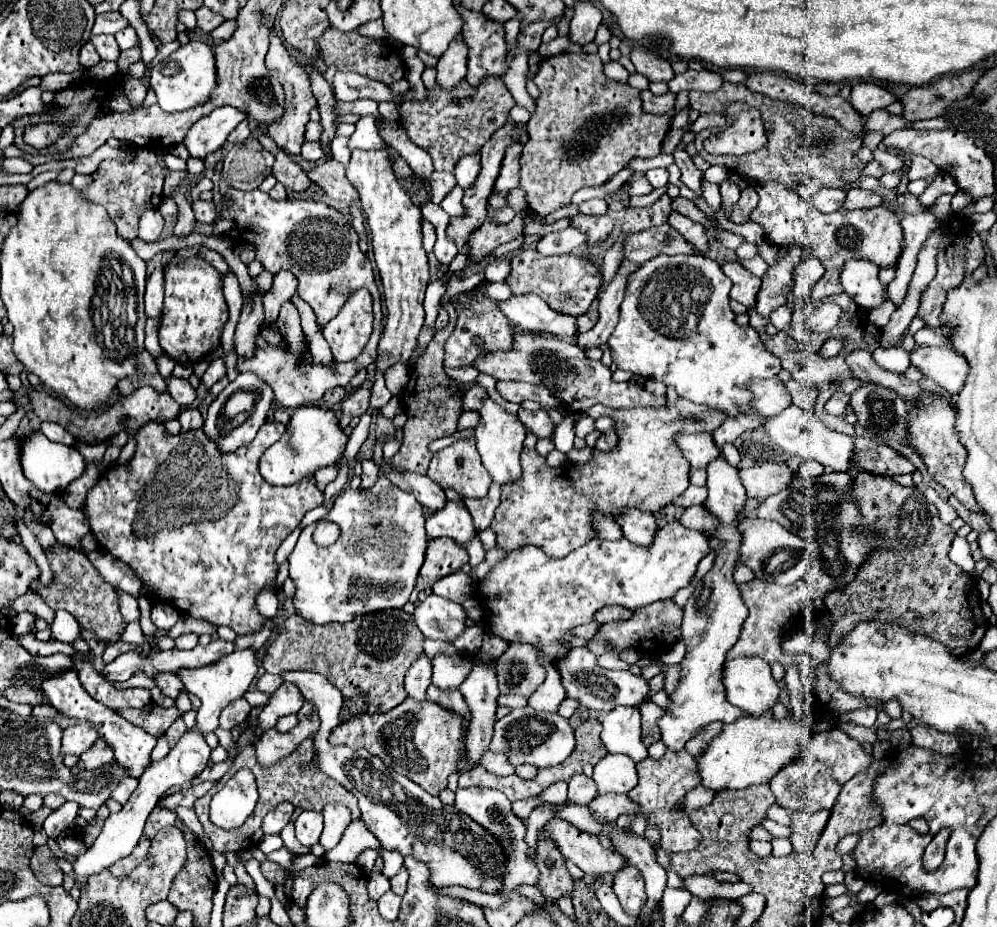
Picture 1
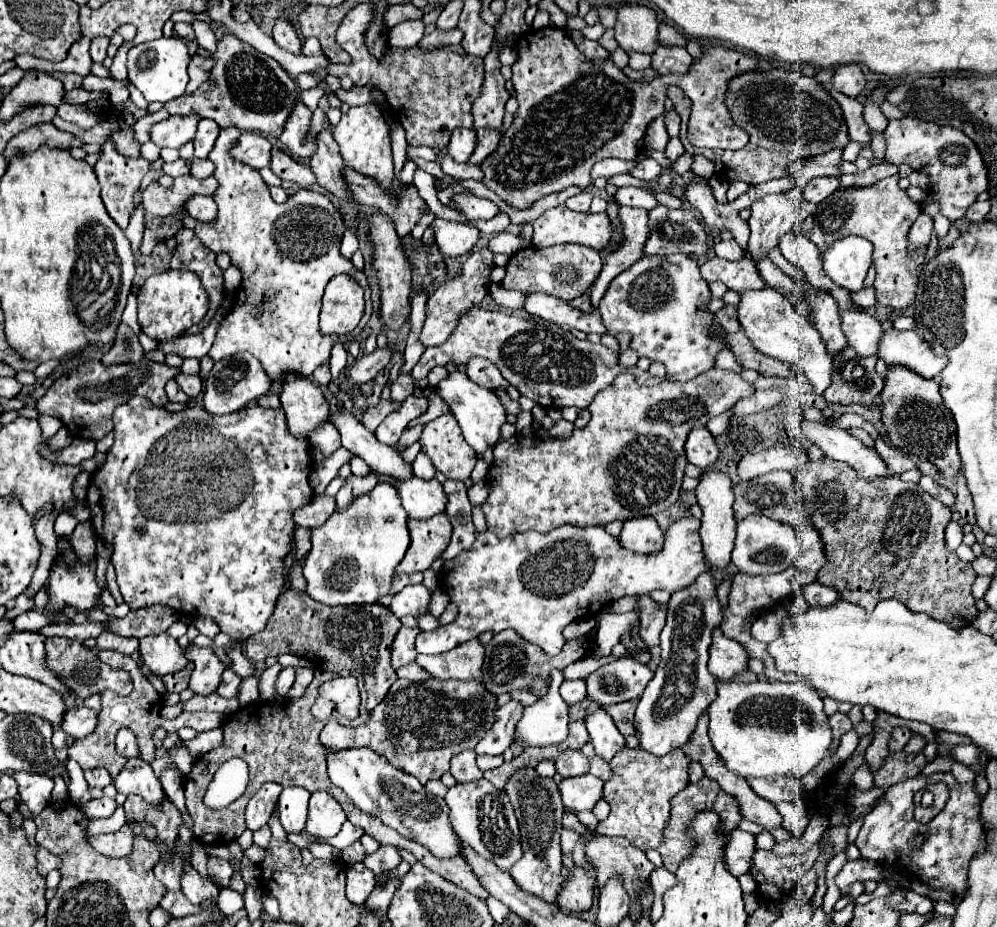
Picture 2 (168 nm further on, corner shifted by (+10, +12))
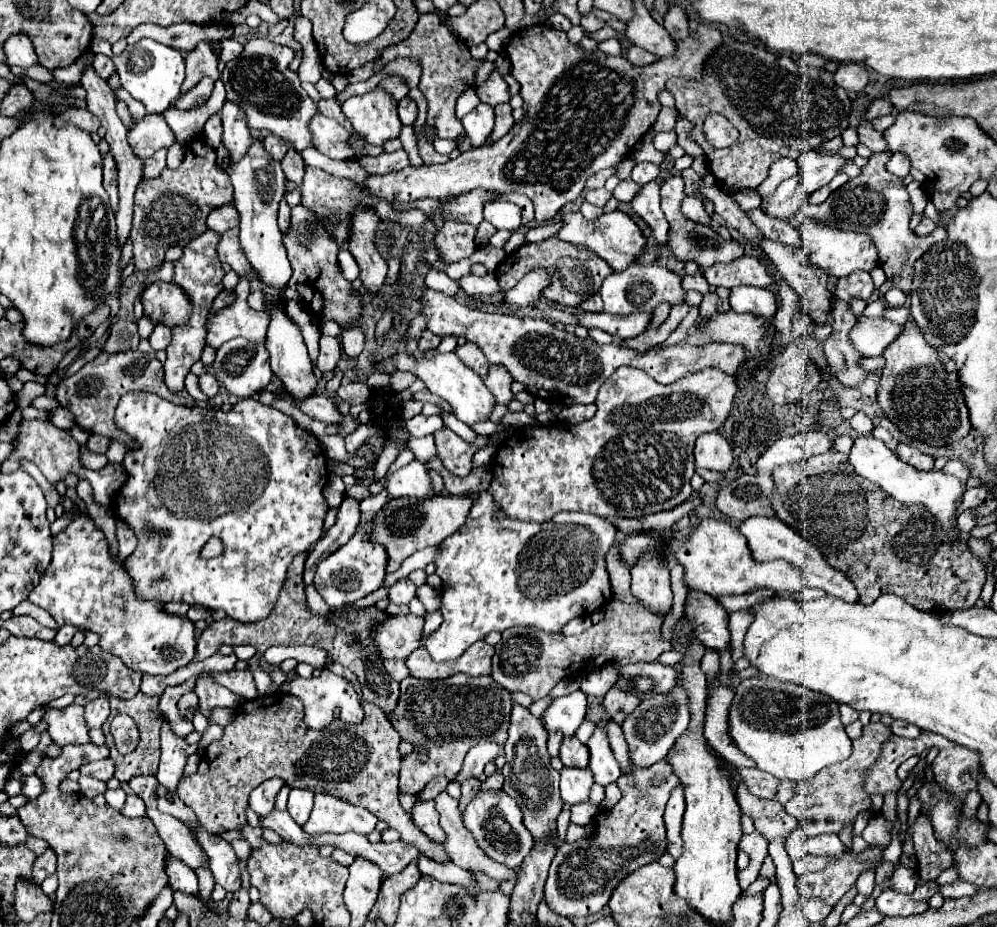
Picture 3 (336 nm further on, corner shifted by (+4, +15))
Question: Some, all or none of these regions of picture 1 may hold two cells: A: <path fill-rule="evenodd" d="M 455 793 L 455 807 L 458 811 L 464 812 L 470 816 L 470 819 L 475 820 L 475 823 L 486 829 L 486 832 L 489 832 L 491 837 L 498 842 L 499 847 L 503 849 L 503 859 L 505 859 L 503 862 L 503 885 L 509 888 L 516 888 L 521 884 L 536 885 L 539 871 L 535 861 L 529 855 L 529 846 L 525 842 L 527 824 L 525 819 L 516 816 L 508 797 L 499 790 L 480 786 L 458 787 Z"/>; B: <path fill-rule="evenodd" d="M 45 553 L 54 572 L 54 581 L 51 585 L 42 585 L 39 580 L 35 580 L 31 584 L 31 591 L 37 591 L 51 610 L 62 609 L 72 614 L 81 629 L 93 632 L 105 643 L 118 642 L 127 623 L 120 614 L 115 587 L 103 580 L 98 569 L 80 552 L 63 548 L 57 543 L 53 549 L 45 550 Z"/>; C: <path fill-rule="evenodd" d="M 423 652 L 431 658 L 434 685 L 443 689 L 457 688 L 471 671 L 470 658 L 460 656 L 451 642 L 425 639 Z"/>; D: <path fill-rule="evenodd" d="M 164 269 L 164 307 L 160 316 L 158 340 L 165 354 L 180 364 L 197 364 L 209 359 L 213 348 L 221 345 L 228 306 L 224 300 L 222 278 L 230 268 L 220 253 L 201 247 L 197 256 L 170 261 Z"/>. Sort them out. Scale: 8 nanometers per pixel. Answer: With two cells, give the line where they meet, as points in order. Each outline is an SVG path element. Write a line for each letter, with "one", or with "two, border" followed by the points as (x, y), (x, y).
A: one
B: one
C: two, border (458, 654), (440, 650), (432, 658)
D: two, border (198, 256), (208, 262), (222, 276)

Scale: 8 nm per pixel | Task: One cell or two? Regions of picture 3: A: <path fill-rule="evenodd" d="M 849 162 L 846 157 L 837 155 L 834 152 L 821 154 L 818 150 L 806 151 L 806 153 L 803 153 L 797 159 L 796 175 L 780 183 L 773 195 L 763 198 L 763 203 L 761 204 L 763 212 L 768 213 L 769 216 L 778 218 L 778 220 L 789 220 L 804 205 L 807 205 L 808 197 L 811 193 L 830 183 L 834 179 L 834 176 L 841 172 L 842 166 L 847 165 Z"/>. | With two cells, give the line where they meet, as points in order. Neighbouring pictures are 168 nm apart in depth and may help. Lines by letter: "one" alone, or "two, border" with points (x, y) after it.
A: one

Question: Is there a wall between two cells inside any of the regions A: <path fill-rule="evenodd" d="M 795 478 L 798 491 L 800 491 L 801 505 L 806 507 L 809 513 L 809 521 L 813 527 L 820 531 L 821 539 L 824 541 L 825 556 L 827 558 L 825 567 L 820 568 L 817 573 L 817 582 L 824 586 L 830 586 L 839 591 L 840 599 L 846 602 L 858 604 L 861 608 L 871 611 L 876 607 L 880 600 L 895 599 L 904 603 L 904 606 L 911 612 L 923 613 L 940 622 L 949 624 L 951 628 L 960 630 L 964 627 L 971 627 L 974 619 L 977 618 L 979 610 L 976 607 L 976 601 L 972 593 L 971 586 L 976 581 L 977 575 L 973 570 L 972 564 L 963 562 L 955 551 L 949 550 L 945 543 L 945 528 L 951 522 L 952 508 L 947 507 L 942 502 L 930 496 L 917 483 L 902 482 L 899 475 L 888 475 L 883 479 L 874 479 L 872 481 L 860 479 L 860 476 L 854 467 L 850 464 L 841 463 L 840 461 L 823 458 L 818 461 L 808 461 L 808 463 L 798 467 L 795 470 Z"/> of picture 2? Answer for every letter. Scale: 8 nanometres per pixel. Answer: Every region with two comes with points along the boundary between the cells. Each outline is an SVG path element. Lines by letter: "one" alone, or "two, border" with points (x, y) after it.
A: one

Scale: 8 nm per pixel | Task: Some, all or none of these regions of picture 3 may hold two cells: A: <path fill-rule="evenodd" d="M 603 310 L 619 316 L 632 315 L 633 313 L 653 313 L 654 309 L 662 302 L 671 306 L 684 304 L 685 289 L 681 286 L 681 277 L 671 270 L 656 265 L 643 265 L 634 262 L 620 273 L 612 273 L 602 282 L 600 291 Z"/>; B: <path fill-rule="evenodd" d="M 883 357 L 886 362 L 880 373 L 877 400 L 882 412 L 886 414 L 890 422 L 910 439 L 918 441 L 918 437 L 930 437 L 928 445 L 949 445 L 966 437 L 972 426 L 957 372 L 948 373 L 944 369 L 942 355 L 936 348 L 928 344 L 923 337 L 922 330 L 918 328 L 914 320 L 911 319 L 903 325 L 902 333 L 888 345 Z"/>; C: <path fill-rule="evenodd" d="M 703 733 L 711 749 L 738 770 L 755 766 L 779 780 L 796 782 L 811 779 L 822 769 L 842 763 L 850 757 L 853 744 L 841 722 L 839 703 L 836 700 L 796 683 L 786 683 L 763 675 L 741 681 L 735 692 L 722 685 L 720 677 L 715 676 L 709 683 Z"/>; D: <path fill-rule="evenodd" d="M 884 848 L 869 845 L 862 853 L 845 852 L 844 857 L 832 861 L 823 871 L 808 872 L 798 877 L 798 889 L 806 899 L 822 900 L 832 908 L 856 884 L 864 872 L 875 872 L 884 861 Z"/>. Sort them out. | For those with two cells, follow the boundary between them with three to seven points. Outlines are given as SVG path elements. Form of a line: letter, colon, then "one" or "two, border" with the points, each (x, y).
A: one
B: one
C: two, border (735, 692), (728, 711), (728, 732), (733, 742), (755, 765)
D: one

